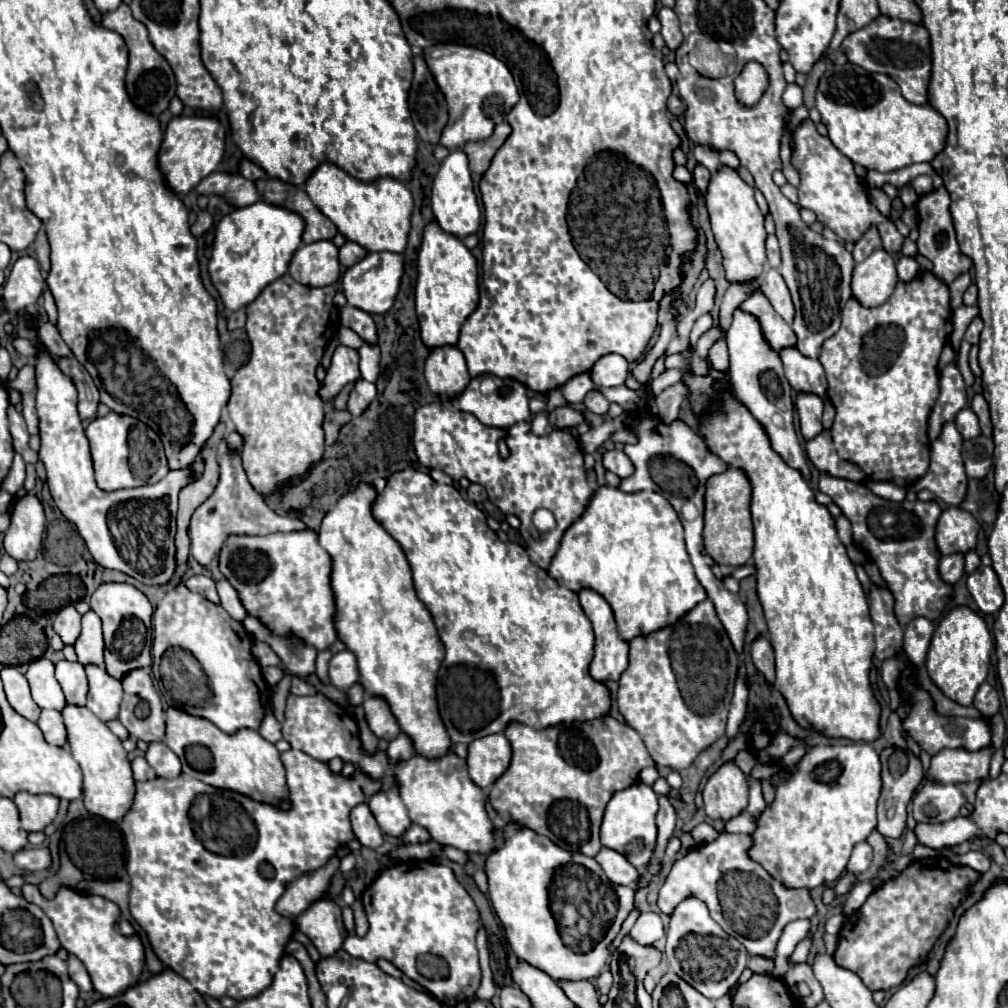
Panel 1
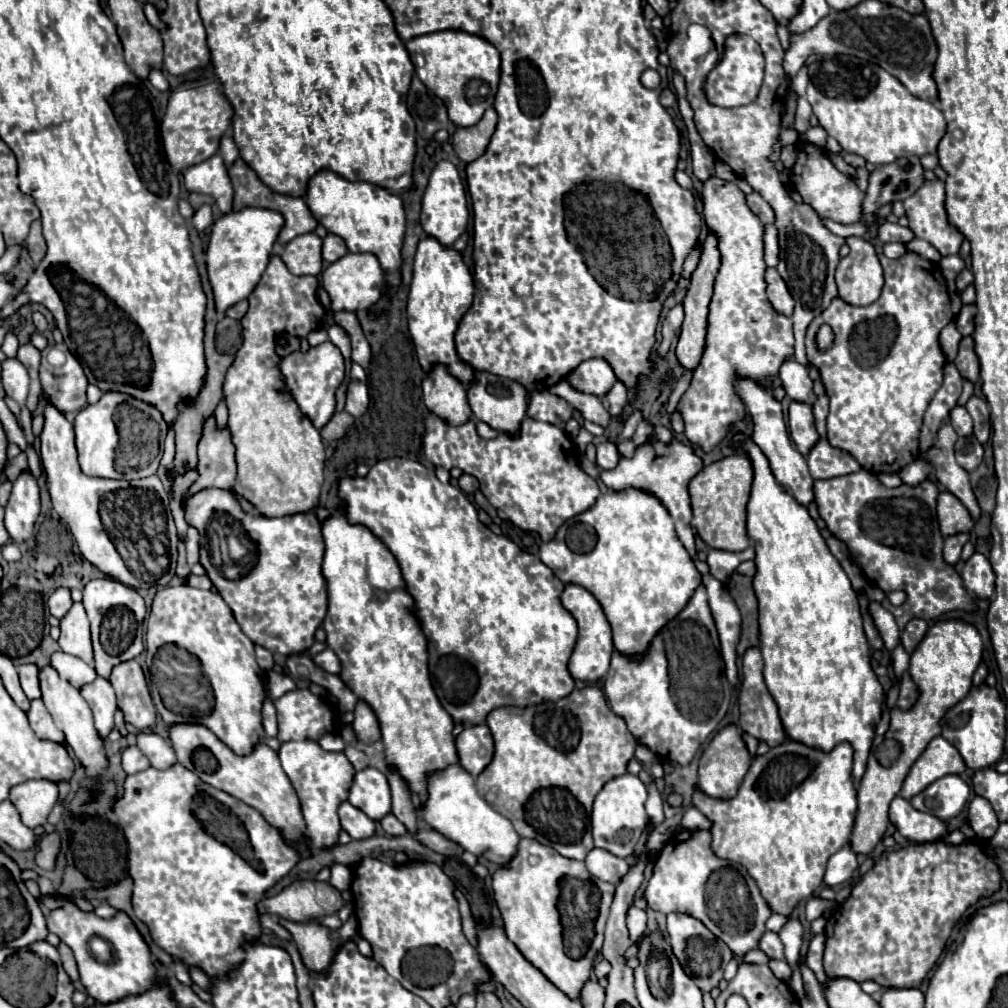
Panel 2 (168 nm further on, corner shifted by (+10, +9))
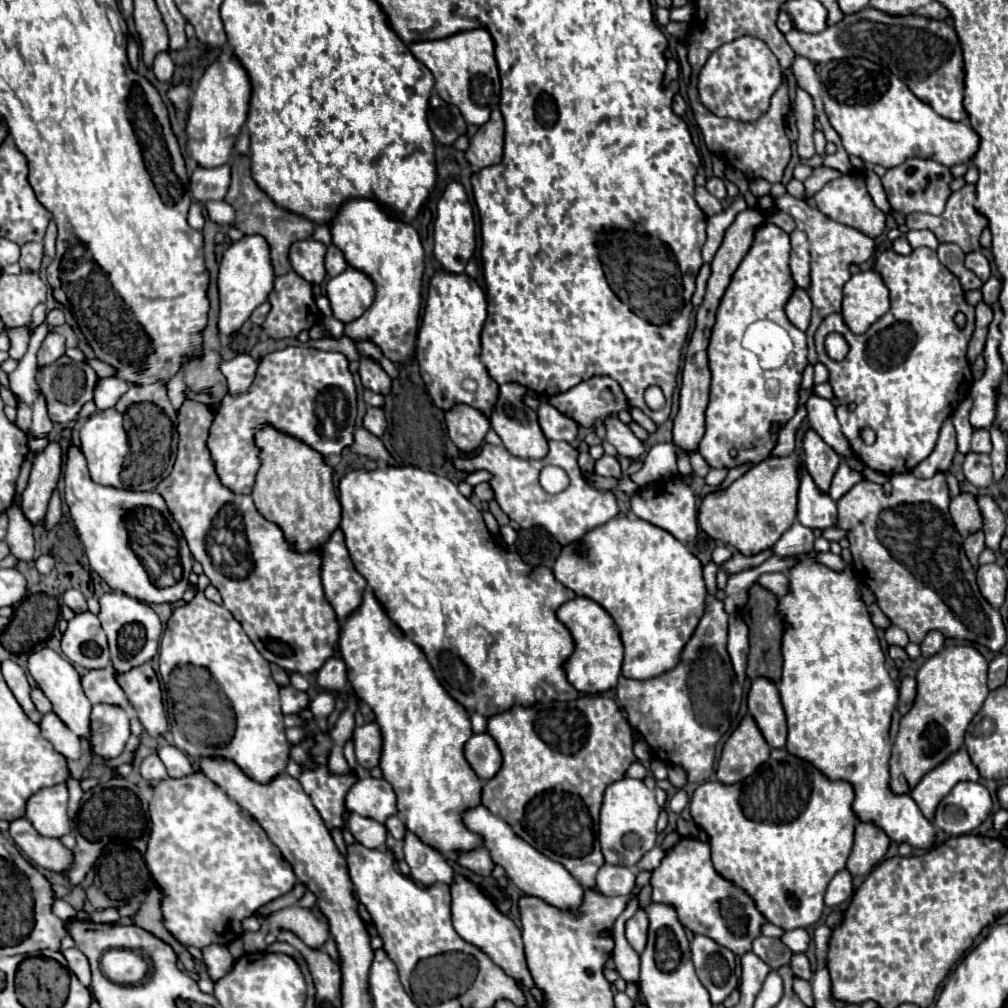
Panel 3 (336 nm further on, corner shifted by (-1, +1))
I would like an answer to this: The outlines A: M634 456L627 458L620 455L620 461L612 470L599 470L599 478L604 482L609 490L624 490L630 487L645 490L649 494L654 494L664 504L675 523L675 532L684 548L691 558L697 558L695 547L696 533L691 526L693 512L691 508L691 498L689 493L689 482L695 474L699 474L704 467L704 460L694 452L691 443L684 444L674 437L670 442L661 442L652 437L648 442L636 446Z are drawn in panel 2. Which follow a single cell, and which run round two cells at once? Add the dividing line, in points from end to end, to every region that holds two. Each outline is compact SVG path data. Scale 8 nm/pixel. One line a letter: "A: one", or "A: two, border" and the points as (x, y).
A: one

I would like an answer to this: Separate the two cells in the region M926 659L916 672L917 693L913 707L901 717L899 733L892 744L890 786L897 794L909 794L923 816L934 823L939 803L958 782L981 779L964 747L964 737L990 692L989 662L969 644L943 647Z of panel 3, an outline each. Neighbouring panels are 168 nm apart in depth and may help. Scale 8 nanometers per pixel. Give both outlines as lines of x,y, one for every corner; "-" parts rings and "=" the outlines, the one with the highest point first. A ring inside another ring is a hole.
971,645
946,646
934,656
926,658
916,672
917,693
913,707
900,719
899,733
892,746
890,758
890,786
897,794
909,794
927,772
934,770
964,747
964,737
970,722
983,707
990,692
988,688
988,660
=
962,747
943,764
927,772
909,796
919,806
923,816
934,823
939,803
958,782
977,782
980,779
977,766
971,761
967,749

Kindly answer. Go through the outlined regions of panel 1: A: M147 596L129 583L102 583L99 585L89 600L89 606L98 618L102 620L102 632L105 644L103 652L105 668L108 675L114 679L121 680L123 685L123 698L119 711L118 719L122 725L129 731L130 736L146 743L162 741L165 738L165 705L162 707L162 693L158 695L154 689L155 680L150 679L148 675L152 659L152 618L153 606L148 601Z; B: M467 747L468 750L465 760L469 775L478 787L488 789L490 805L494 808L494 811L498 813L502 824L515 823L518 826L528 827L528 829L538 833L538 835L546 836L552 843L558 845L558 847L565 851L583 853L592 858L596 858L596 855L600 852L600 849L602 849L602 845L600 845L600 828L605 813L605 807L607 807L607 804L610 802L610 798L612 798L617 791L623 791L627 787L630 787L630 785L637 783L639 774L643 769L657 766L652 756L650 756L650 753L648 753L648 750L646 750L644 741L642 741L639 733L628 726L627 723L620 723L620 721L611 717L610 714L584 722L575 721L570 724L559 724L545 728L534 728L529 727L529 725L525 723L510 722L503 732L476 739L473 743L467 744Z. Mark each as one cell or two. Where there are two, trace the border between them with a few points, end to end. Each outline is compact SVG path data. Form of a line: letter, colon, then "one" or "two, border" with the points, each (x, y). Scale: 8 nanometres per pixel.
A: two, border (148, 669), (146, 667), (133, 668), (120, 679)
B: two, border (503, 731), (511, 749), (509, 765), (487, 788)

